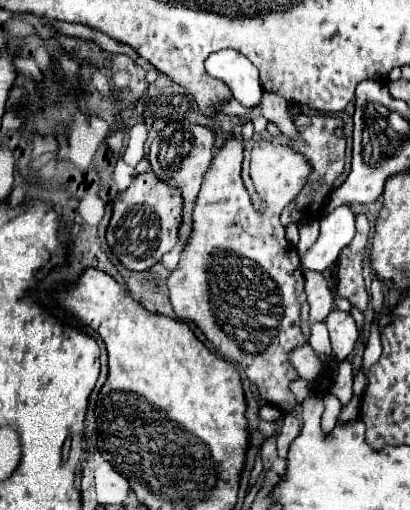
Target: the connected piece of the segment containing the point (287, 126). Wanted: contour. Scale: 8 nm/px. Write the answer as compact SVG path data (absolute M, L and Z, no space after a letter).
M262 91L260 111L268 121L274 121L284 135L288 135L288 137L298 135L294 121L288 115L288 101L282 95L276 95L274 91Z

